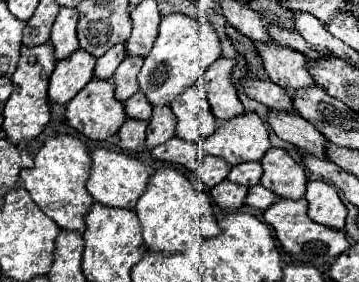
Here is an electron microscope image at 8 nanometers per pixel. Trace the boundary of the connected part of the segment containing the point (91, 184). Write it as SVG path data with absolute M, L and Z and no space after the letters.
M104 146L94 148L90 158L92 158L92 168L90 168L90 178L86 182L86 190L92 194L92 198L100 204L106 204L106 206L134 210L136 200L140 198L140 194L144 192L144 186L148 182L148 172L144 168L144 164L130 154L114 152Z

